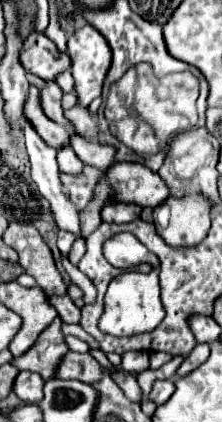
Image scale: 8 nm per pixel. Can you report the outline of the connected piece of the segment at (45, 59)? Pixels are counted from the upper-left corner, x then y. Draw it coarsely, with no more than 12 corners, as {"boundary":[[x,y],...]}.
{"boundary":[[44,33],[24,39],[20,61],[44,81],[70,67]]}

